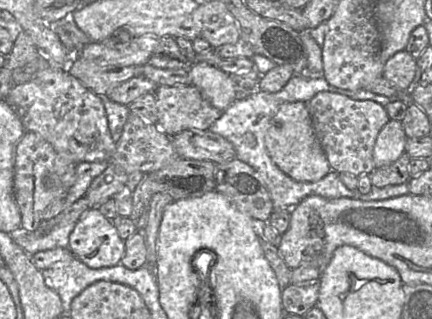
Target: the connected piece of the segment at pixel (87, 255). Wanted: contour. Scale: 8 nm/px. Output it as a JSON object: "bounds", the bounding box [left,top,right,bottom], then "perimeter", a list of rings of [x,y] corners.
{"bounds":[68,207,125,269],"perimeter":[[[97,207],[89,208],[76,221],[68,248],[92,269],[118,265],[125,252],[116,227]]]}

